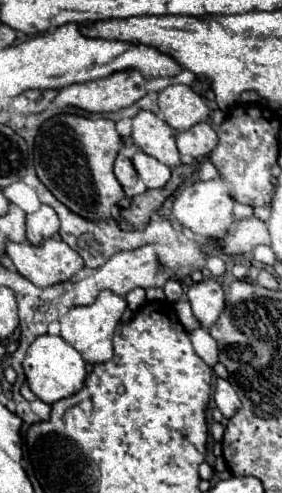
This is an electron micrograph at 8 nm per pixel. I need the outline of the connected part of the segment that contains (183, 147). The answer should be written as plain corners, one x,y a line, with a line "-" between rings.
200,122
190,130
176,134
176,144
180,154
188,154
192,158
208,156
216,148
216,142
218,142
218,134
208,122

